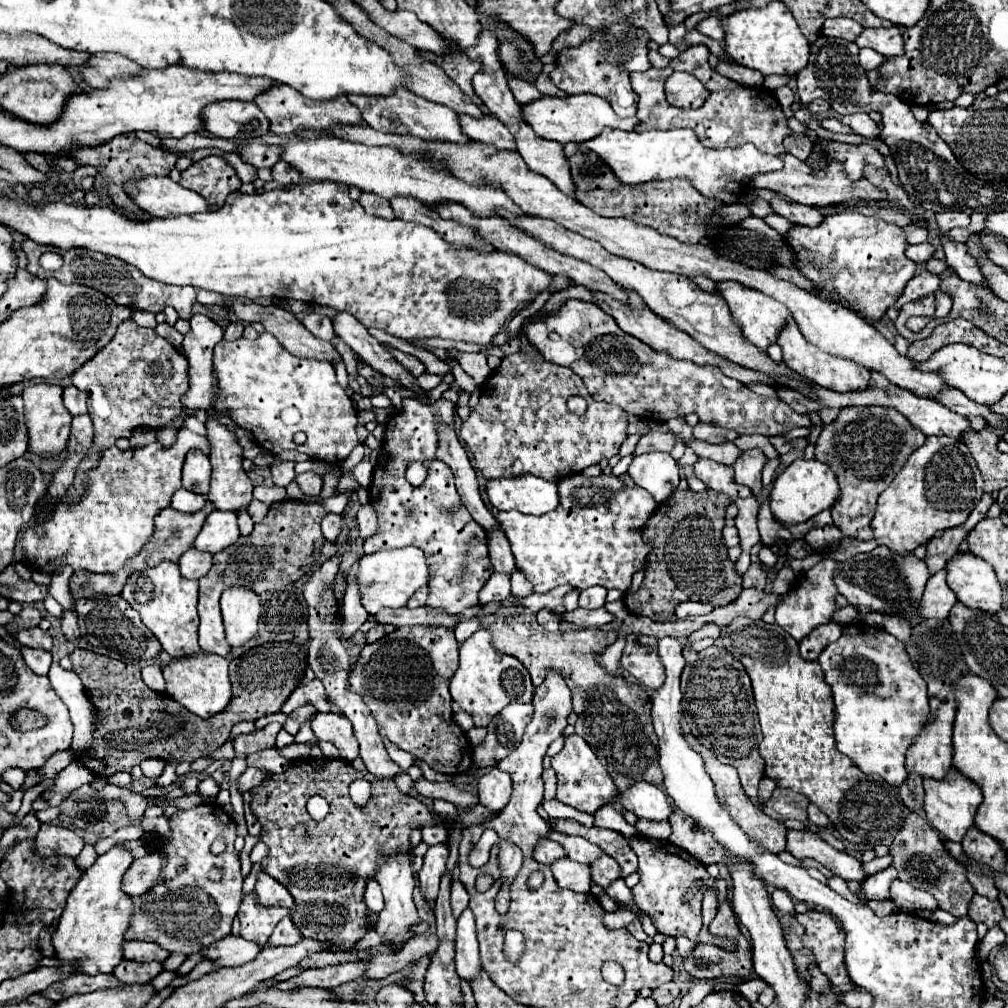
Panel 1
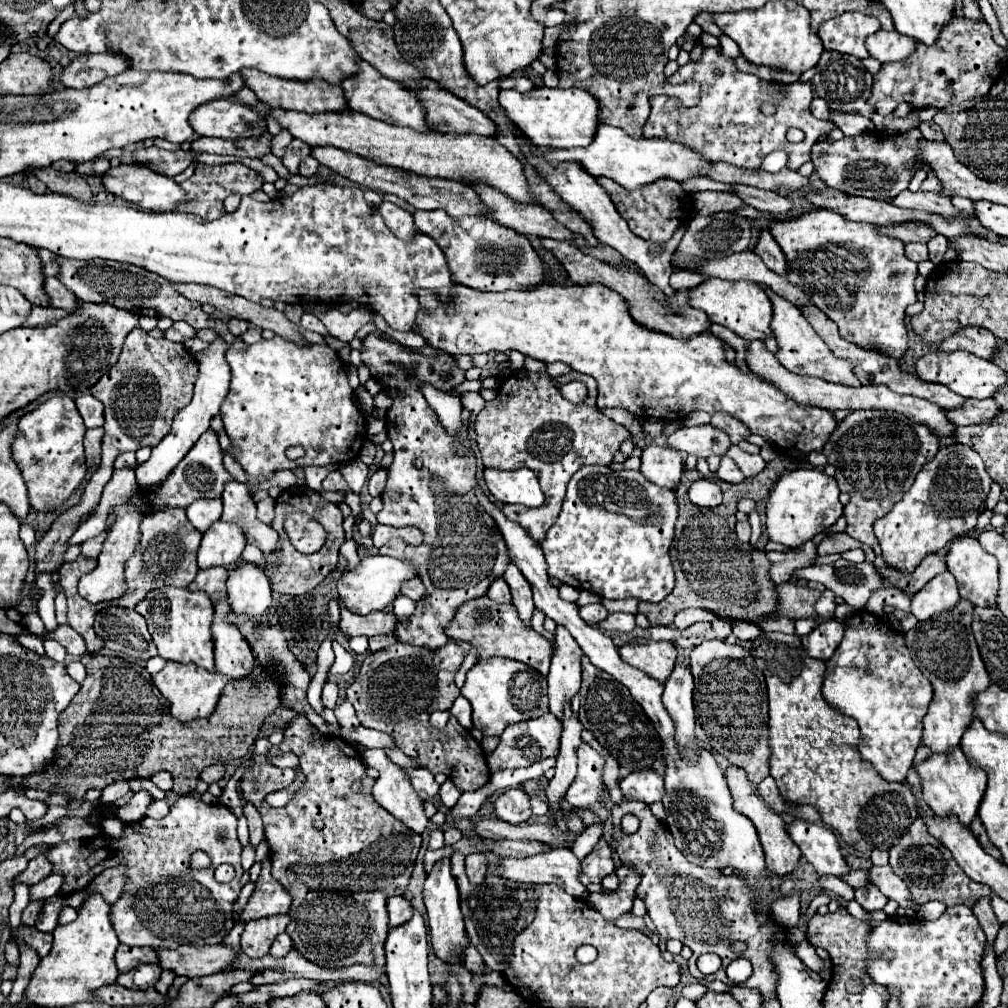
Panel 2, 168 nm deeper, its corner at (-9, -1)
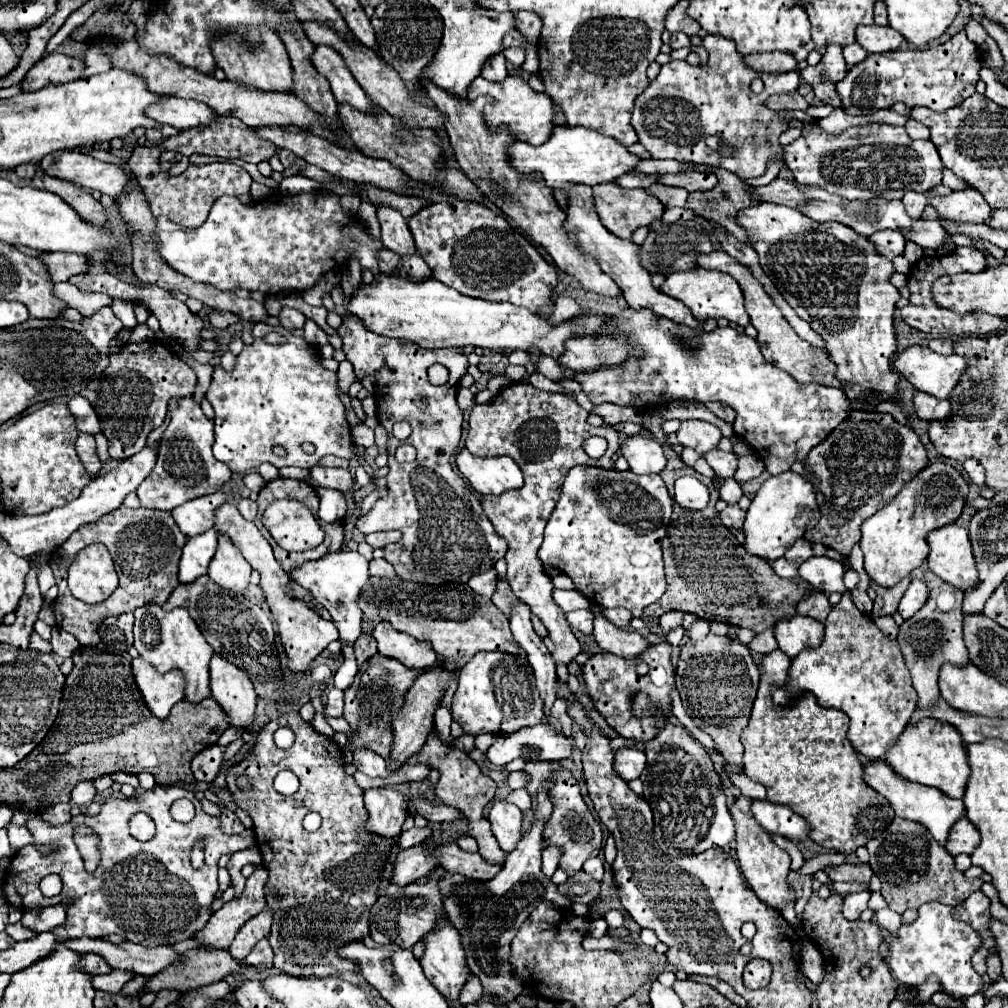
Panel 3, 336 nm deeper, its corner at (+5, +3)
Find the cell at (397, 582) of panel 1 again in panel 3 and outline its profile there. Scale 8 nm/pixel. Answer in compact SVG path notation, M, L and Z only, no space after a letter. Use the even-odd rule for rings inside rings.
M338 551L328 553L316 561L308 561L300 567L296 567L292 573L292 581L308 589L318 603L322 603L330 615L332 621L336 621L336 629L340 633L340 641L346 645L354 645L360 637L362 627L362 611L358 609L356 601L362 589L368 585L368 559L362 557L358 551Z

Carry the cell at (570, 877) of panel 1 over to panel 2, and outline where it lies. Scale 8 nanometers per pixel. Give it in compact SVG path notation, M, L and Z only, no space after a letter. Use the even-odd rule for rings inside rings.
M566 847L530 859L502 859L498 869L498 875L506 879L524 883L556 883L566 893L578 899L588 899L590 891L578 881L580 873L580 859L576 859L576 855Z

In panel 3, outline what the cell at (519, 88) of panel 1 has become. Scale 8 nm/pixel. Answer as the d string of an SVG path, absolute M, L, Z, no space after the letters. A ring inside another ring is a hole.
M496 55L496 59L488 61L488 67L484 67L484 71L480 73L484 79L488 81L504 81L508 77L506 65L504 65L504 55Z

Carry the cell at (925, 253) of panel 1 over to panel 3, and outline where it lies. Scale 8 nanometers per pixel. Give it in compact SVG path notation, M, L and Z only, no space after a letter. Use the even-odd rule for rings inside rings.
M886 229L886 231L876 231L874 235L868 237L868 241L876 247L878 255L884 255L884 257L890 259L890 261L892 261L894 257L902 255L904 243L906 243L906 239L904 239L898 231L890 231L890 229Z

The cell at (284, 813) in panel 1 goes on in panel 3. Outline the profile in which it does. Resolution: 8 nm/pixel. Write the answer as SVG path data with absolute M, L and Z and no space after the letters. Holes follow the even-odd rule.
M288 711L278 719L270 721L260 731L254 751L240 765L230 767L226 773L228 791L232 793L232 799L254 821L254 835L262 853L262 865L270 873L270 879L264 889L266 889L268 907L274 913L274 925L268 937L270 947L274 951L274 967L294 977L312 977L312 975L328 977L328 975L338 975L342 971L358 969L356 963L340 959L338 949L346 943L360 941L364 935L368 935L368 917L372 905L378 899L376 891L380 885L380 875L396 845L396 839L382 839L362 829L362 825L368 819L368 811L362 801L362 789L354 783L350 775L344 773L342 765L344 765L344 757L340 747L332 739L316 733L312 725L298 715L298 711ZM280 727L290 727L296 735L296 741L290 749L280 749L274 743L274 733ZM284 769L290 769L300 779L300 789L290 797L280 795L272 787L276 773ZM238 775L248 777L250 781L248 789L240 789L236 785ZM310 811L322 815L322 827L316 833L308 833L302 827L302 819Z

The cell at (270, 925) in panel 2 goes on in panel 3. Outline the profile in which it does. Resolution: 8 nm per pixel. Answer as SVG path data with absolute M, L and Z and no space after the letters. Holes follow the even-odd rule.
M264 909L262 913L258 913L256 917L252 917L250 921L246 921L240 927L236 939L232 941L232 945L228 949L230 955L234 959L240 959L242 961L254 949L254 945L260 939L264 939L264 937L270 935L270 927L272 927L272 911L270 909Z

